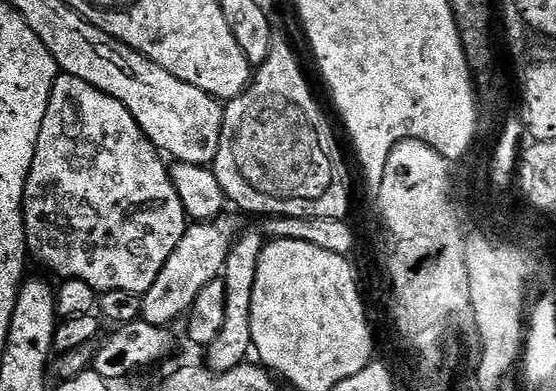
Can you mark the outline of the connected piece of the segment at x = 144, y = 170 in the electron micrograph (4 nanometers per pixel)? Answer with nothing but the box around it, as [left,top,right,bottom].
[22,73,187,295]

